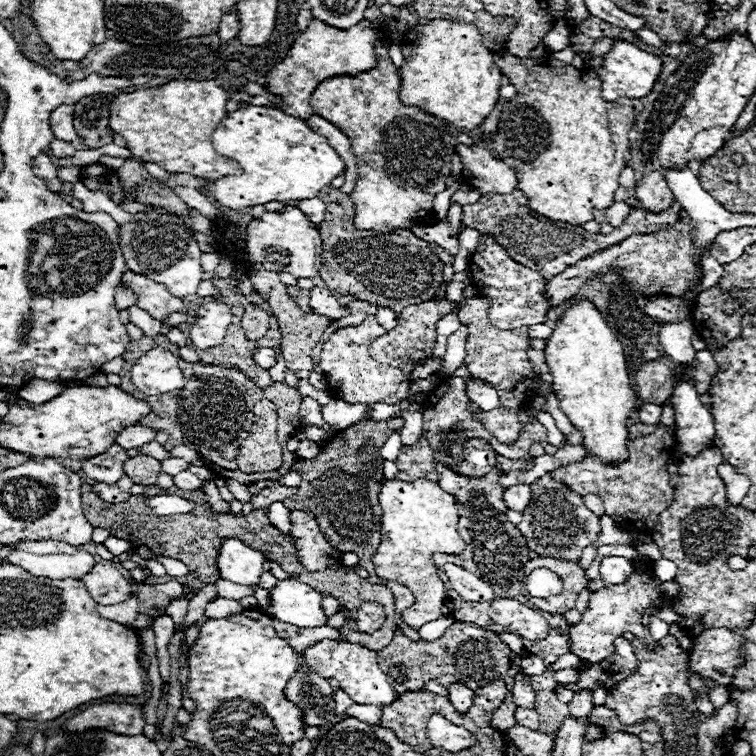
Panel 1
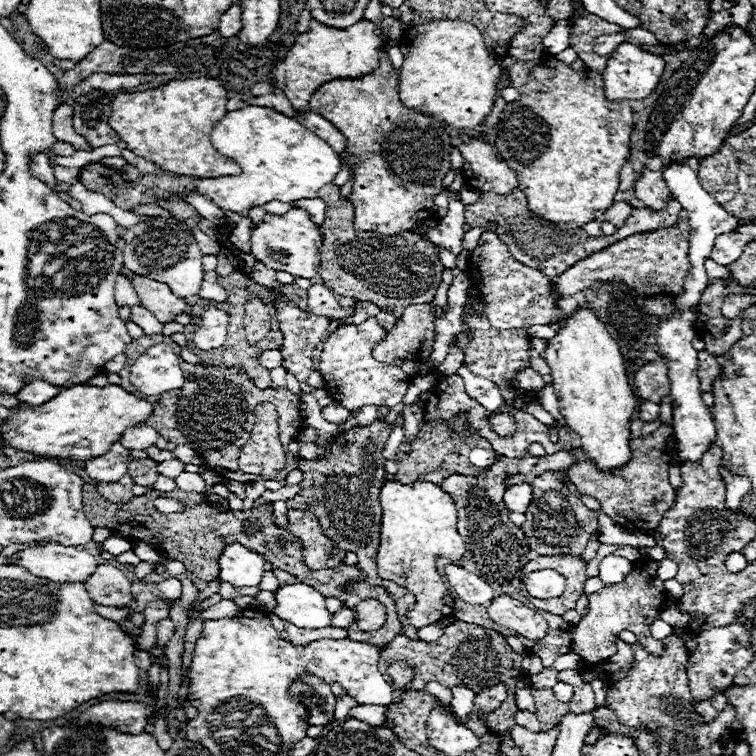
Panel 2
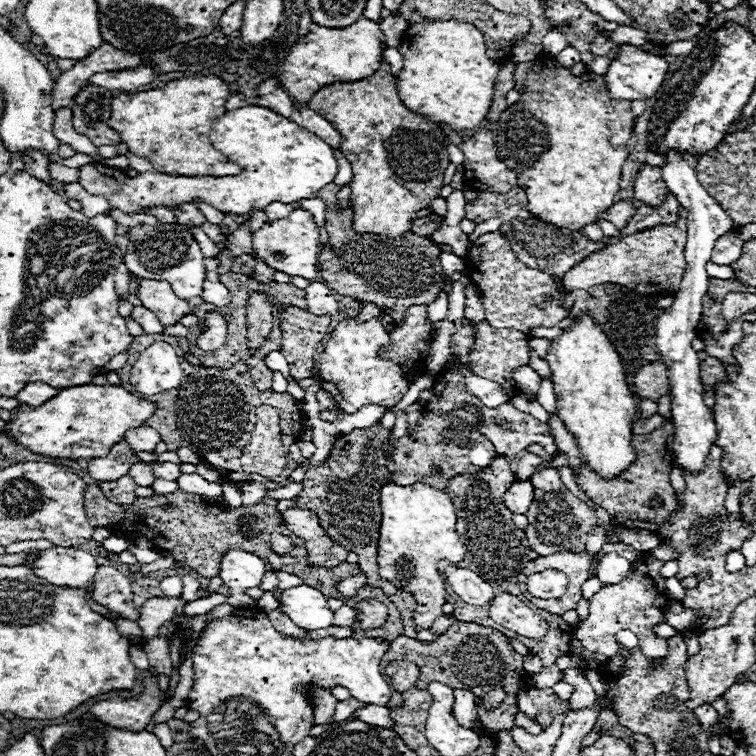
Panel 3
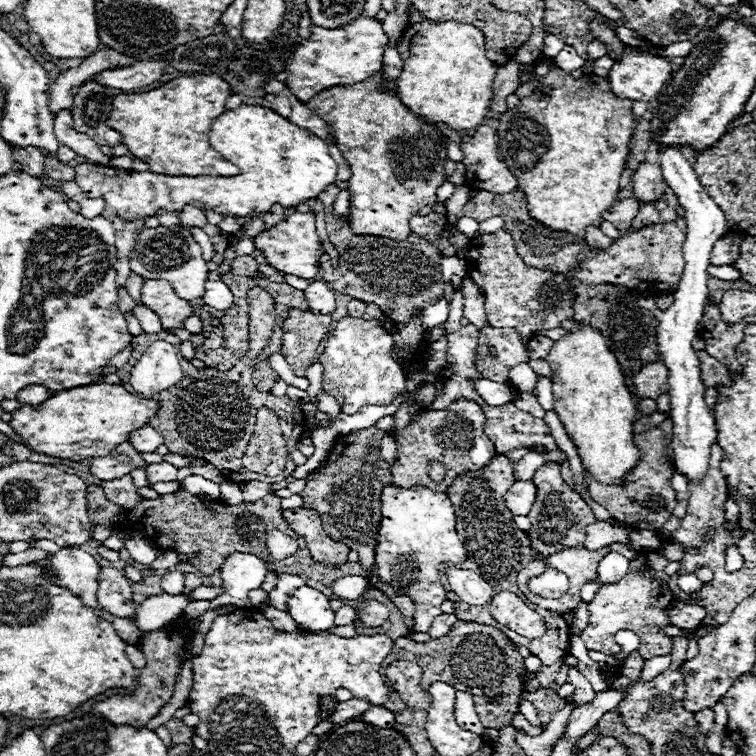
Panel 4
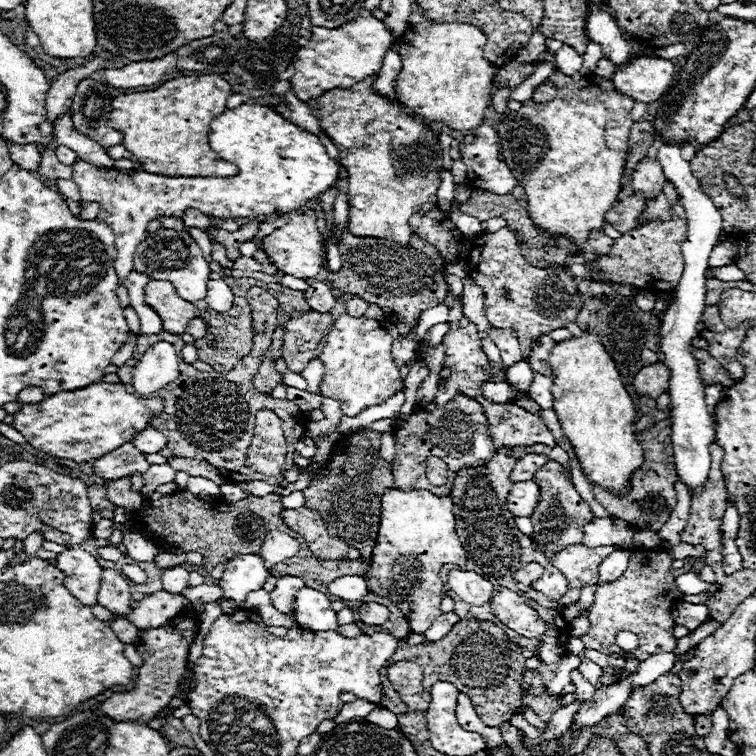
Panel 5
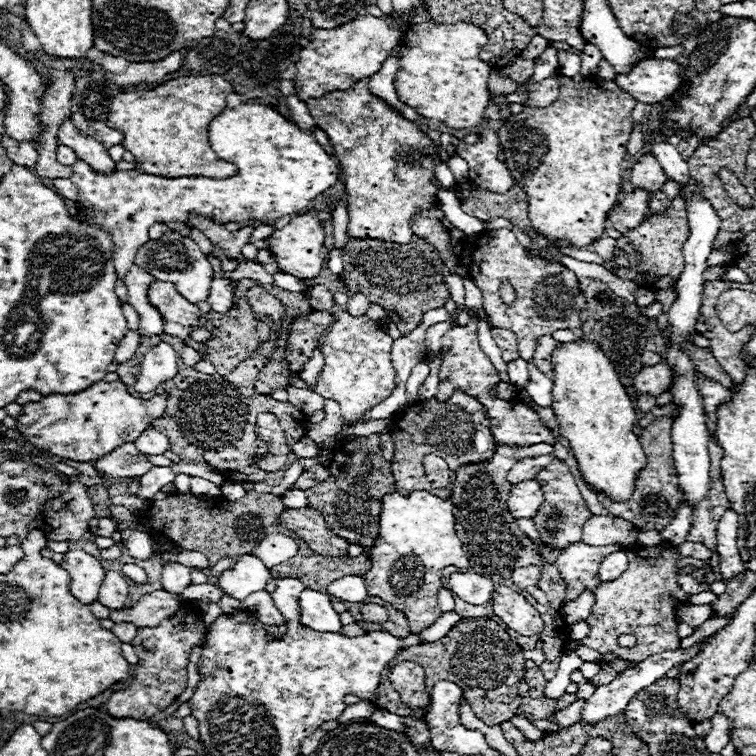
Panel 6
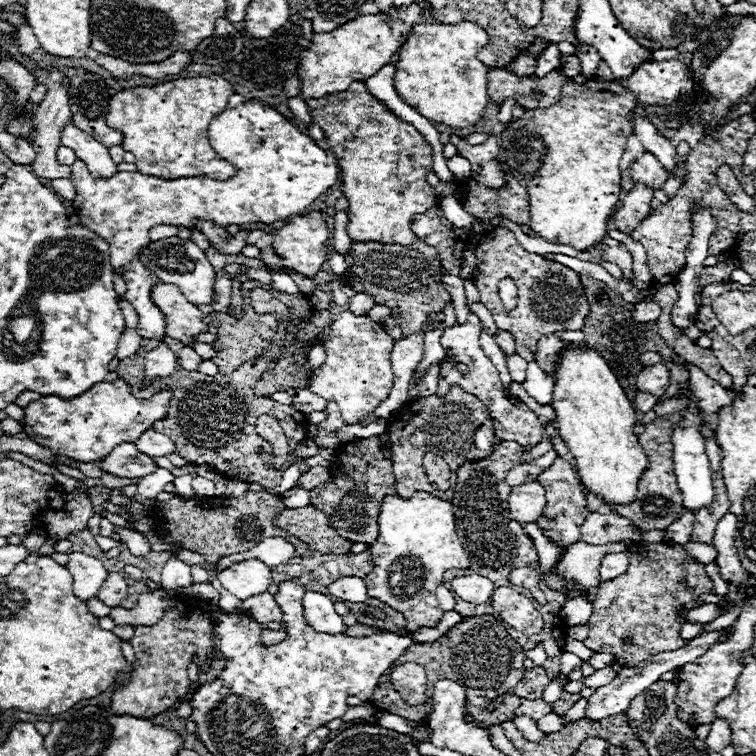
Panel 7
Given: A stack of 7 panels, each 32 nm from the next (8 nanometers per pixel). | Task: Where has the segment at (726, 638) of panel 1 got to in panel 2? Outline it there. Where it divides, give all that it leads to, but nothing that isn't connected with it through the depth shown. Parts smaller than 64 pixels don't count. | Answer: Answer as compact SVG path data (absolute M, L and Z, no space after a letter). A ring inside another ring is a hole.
M748 620L748 626L732 624L732 626L722 626L722 628L714 628L714 630L706 630L698 634L696 638L698 648L694 654L690 654L688 664L686 664L688 686L692 690L694 702L710 700L716 690L726 690L732 684L734 674L750 664L752 660L752 652L748 650L750 626L752 626L752 620Z

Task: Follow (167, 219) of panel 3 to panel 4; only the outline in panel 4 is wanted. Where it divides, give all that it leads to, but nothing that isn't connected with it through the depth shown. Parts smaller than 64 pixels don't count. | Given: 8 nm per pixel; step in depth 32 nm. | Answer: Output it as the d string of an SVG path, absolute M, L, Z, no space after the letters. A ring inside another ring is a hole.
M159 210L156 213L156 217L162 226L181 226L178 216L173 212Z

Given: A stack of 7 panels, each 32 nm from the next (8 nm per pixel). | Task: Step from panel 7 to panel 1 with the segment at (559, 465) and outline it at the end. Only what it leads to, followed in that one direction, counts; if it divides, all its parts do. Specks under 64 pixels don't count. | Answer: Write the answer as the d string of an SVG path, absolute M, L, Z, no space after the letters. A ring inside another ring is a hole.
M548 474L536 480L530 488L532 488L532 502L522 512L524 520L518 524L518 530L522 530L522 536L526 538L528 550L552 558L566 558L578 562L582 550L598 540L600 518L586 508L586 504L578 494L570 492L570 488L556 482Z

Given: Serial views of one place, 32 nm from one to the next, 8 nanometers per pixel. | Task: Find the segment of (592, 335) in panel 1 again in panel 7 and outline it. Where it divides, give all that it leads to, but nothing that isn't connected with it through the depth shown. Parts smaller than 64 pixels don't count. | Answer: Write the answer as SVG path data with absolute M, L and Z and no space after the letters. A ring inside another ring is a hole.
M566 346L556 360L554 372L554 402L558 434L566 442L576 460L580 480L584 486L606 502L628 504L636 496L640 474L648 468L648 458L632 432L636 426L636 412L620 386L616 374L592 346Z

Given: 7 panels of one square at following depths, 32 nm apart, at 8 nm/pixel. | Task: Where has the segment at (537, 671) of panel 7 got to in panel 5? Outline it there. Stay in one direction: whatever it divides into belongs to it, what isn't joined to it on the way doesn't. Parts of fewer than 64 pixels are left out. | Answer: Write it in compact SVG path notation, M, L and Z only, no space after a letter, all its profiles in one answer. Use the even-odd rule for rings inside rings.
M526 670L522 678L522 694L540 694L544 690L544 684L540 680L538 670Z

